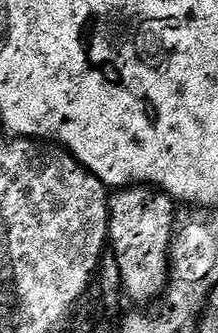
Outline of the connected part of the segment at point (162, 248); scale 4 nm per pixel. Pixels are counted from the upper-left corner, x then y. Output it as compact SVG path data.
M131 185L110 197L109 248L120 263L122 292L134 301L157 302L170 279L170 244L176 232L174 198L161 189Z

